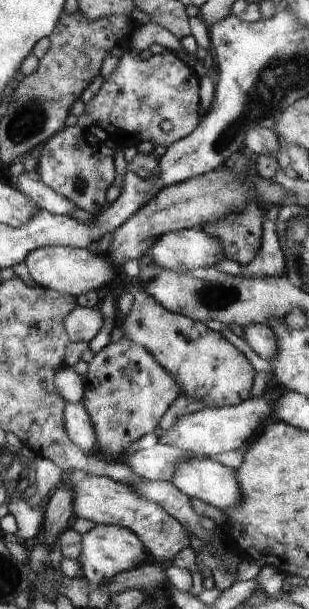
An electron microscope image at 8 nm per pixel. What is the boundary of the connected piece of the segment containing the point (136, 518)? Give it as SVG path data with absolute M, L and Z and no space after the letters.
M67 471L65 476L65 484L74 490L75 518L132 530L148 550L151 559L171 560L179 551L190 546L187 528L167 514L162 506L141 496L133 487L109 477L93 476L82 471Z

